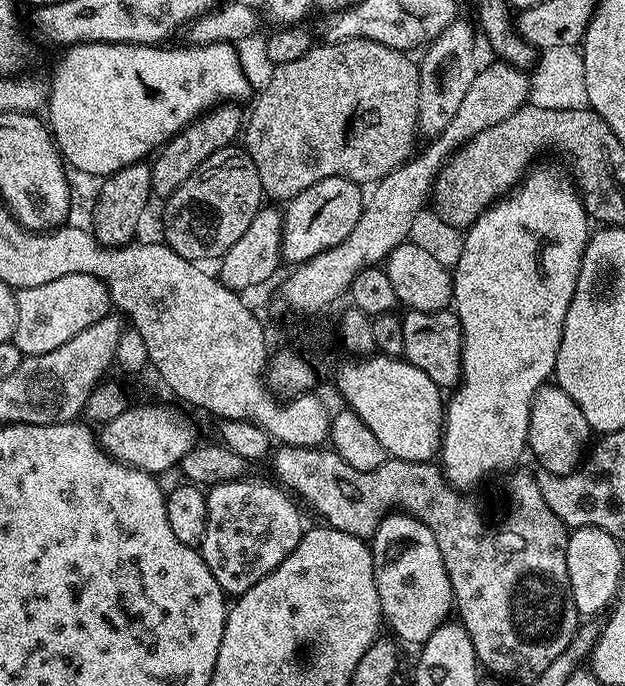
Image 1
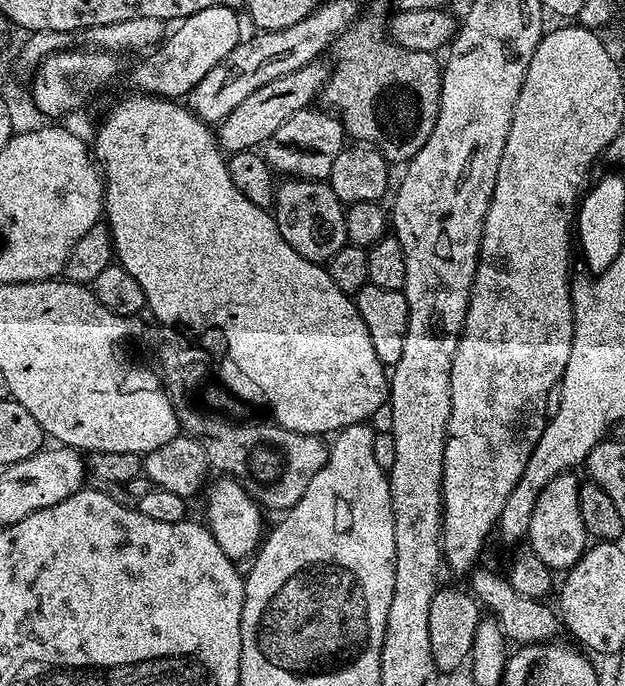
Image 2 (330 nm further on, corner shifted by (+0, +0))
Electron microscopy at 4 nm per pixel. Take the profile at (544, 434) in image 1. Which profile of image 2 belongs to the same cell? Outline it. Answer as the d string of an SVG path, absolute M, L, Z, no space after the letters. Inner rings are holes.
M567 472L551 479L539 494L530 518L530 530L526 537L527 543L530 542L529 549L538 554L538 558L554 572L572 568L588 546L588 537L580 516L580 480L575 476L575 473Z

